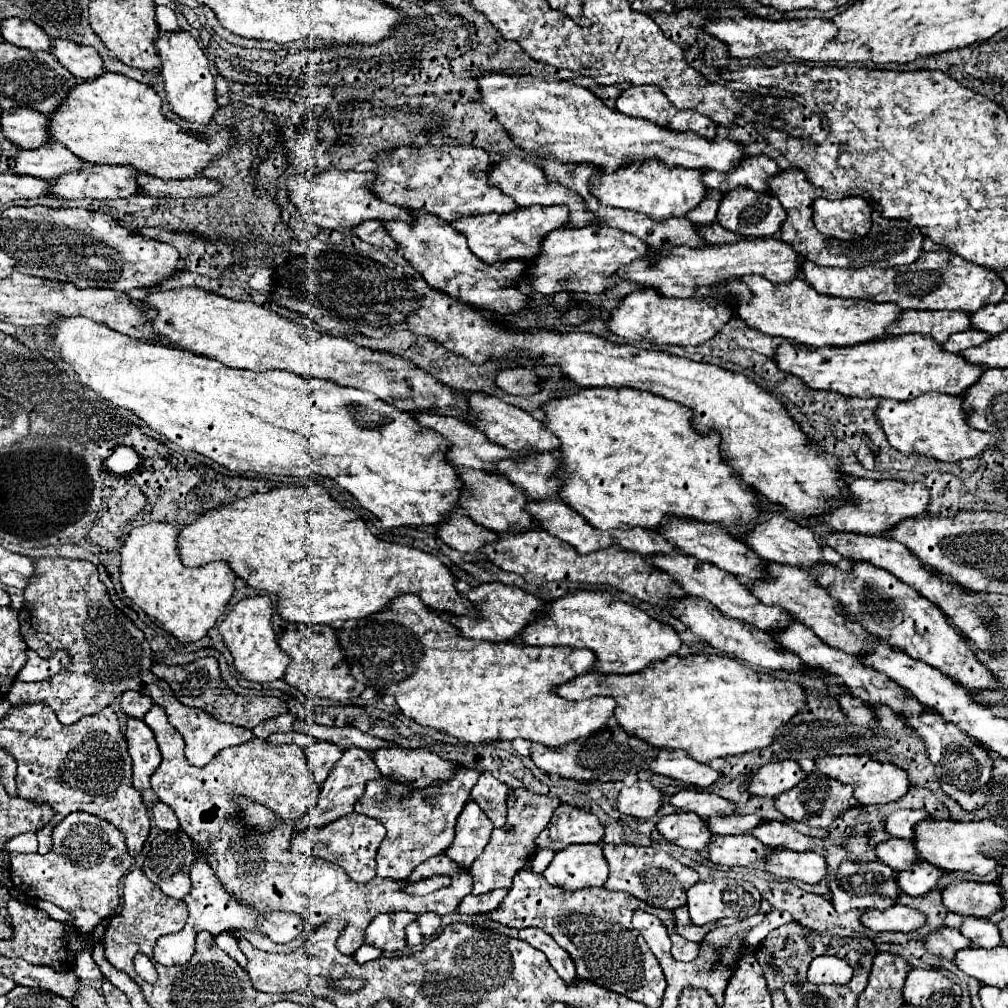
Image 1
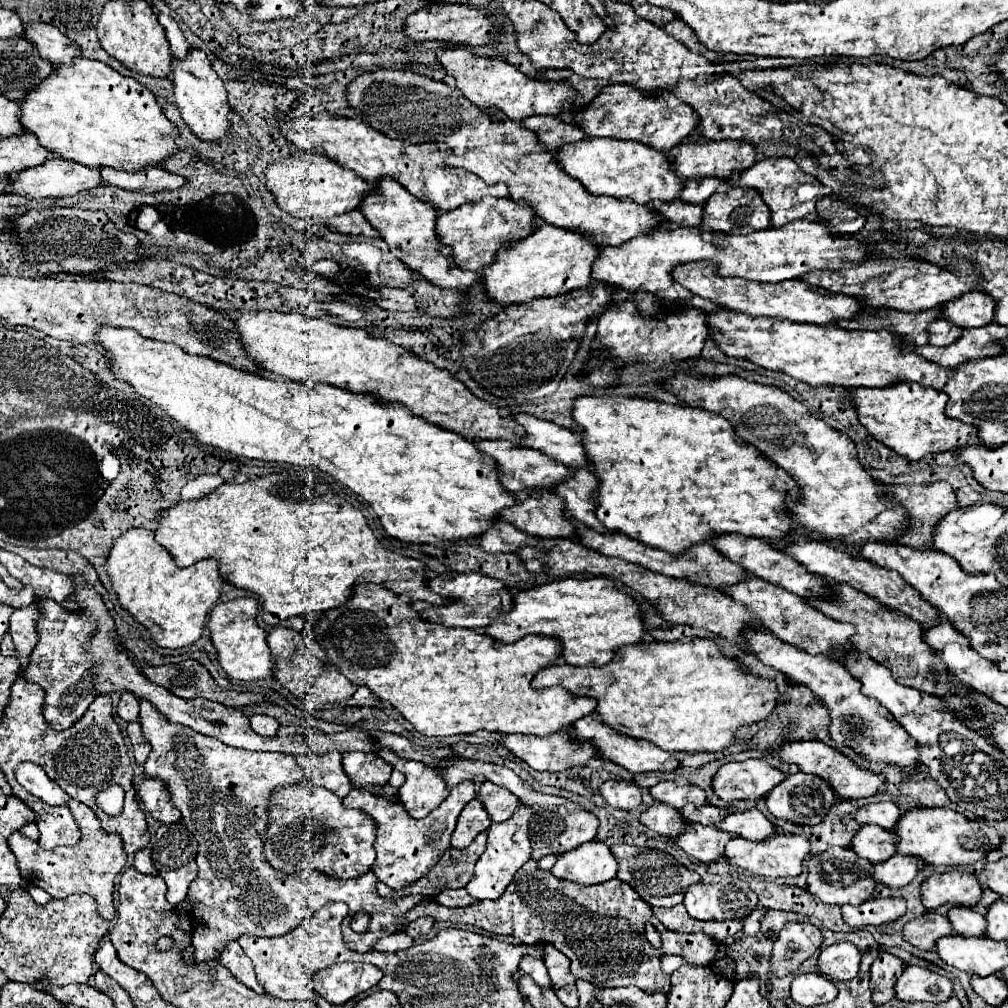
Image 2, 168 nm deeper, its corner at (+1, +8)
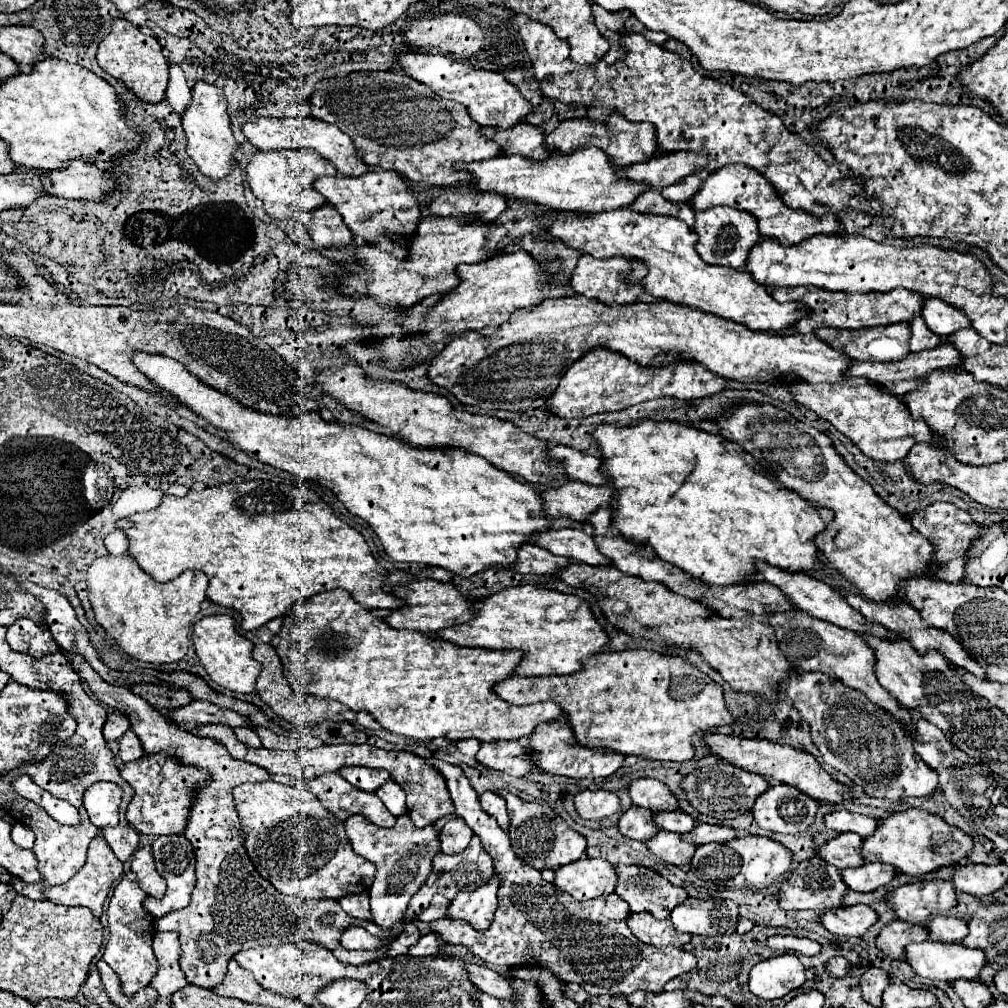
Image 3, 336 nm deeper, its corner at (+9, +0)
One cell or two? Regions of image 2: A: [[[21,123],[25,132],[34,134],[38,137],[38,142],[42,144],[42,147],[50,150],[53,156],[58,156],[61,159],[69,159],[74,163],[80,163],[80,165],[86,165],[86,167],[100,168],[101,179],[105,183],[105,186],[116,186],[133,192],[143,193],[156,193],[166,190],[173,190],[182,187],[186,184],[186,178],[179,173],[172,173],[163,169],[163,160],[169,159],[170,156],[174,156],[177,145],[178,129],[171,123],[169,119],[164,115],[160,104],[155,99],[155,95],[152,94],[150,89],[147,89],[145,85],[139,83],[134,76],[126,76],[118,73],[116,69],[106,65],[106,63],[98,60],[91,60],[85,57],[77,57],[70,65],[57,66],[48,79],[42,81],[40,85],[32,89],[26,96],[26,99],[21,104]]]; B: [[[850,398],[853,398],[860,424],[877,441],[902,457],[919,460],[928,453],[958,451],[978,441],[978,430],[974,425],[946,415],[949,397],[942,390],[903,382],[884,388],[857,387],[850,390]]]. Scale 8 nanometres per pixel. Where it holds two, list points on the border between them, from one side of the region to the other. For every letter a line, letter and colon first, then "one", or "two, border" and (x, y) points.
A: two, border (160, 166), (152, 165), (135, 171), (107, 165), (100, 168)
B: one

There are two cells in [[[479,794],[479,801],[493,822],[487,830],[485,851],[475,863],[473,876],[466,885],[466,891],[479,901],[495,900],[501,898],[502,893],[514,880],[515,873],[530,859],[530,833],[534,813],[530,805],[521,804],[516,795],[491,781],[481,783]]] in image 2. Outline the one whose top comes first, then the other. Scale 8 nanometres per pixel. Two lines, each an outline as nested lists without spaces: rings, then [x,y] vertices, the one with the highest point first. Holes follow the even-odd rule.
[[[484,781],[479,786],[479,801],[493,822],[507,821],[521,802],[505,787]]]
[[[519,804],[512,817],[507,821],[492,822],[487,830],[485,851],[475,863],[473,876],[466,885],[466,891],[479,901],[501,898],[502,893],[514,880],[514,875],[530,859],[532,844],[530,841],[531,822],[534,817],[530,805]]]

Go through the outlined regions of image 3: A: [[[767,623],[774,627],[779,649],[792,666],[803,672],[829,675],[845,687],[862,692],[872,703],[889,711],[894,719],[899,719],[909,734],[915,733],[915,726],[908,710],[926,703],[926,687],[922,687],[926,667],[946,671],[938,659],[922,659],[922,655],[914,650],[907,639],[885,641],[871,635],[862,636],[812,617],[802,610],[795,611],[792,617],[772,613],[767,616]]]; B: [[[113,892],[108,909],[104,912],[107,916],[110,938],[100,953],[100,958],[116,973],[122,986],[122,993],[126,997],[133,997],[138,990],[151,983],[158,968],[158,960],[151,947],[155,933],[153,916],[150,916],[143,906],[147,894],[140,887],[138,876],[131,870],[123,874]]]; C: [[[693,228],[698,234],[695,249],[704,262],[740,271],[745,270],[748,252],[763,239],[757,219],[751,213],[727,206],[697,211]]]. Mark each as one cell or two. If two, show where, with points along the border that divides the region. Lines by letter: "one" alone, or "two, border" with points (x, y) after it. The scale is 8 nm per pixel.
A: two, border (864, 636), (863, 638), (873, 650), (875, 656), (874, 671), (877, 681), (907, 710)
B: one
C: one

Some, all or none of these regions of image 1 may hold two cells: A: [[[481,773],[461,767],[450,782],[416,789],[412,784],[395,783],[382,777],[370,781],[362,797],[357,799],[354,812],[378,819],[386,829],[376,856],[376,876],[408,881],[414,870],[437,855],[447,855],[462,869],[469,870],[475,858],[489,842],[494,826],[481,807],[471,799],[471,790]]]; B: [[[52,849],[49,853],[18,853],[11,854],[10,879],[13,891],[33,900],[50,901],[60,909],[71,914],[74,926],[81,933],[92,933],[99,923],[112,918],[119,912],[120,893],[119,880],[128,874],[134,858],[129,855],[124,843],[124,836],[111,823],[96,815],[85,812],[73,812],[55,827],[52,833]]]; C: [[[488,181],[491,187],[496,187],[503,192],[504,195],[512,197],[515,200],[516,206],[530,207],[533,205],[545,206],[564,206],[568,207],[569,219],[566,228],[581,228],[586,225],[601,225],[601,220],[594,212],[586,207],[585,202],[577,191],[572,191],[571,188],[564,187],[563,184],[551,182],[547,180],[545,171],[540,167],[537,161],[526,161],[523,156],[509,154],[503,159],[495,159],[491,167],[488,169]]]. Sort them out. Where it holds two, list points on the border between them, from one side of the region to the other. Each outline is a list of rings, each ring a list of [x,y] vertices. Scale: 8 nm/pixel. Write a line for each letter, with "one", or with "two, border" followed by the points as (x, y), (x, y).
A: two, border (471, 799), (463, 807), (456, 819), (454, 836), (444, 854)
B: one
C: one

